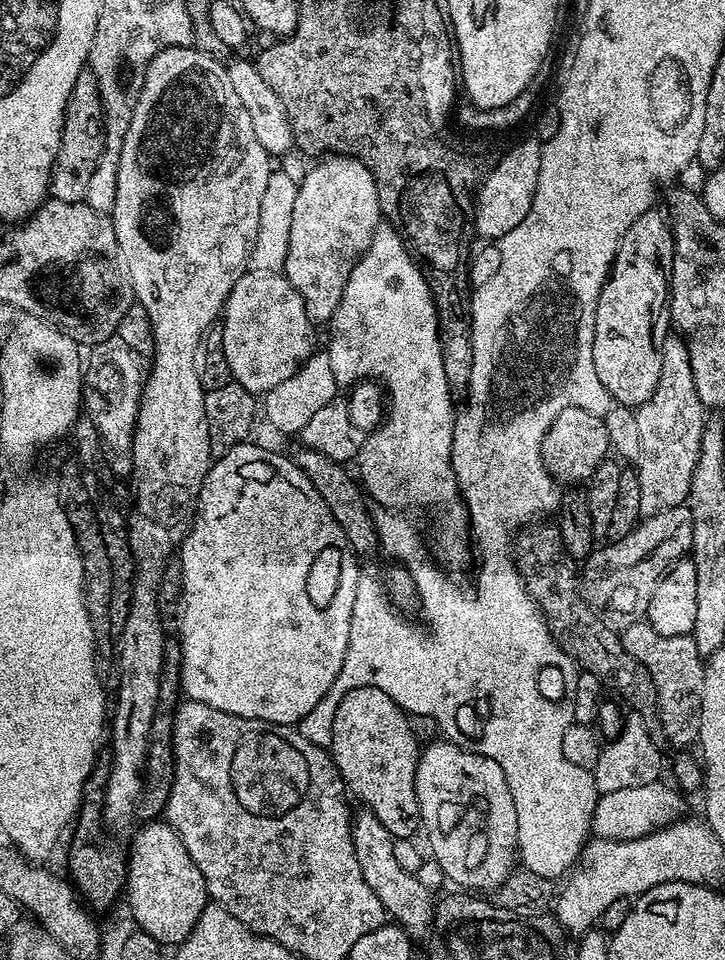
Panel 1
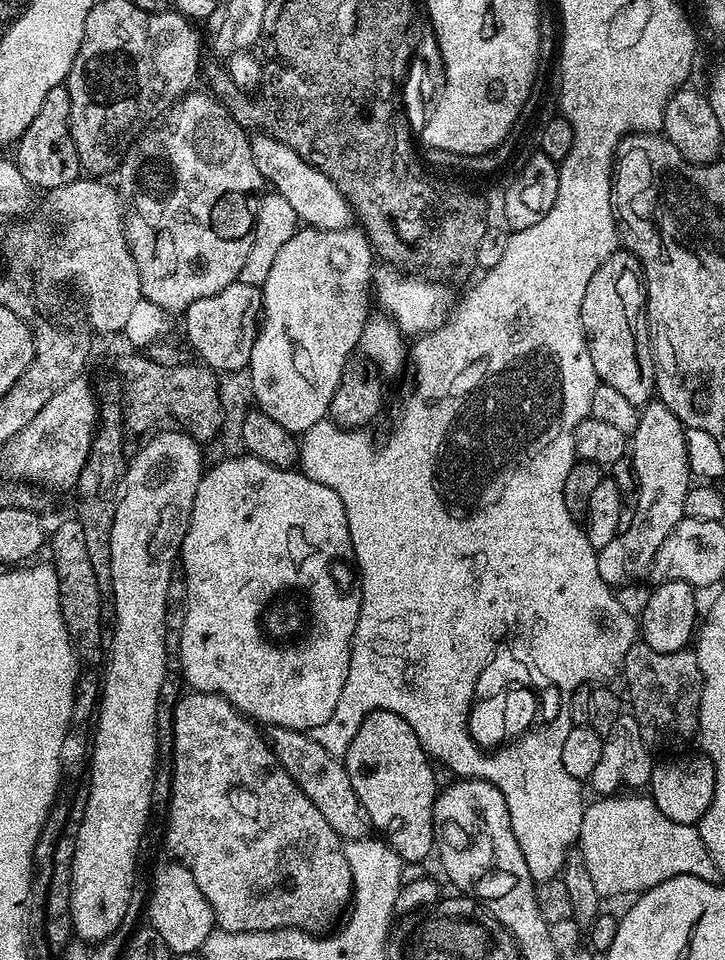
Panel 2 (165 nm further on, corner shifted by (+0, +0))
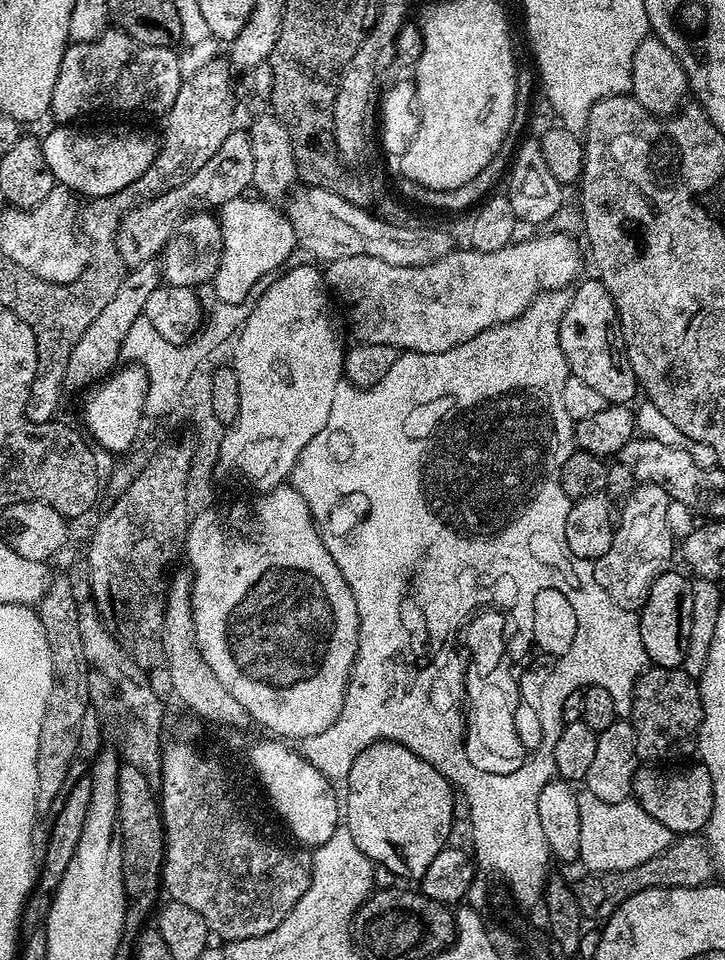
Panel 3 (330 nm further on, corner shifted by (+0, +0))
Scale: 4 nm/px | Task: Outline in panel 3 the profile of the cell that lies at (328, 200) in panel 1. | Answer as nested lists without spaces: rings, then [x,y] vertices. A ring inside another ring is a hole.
[[[308,264],[291,268],[284,270],[278,282],[259,299],[258,306],[235,337],[236,349],[232,352],[238,414],[222,438],[219,467],[236,476],[245,476],[257,493],[281,487],[291,477],[306,442],[326,426],[330,406],[334,406],[334,390],[344,375],[346,344],[340,341],[340,332],[332,321],[333,301],[325,273]]]

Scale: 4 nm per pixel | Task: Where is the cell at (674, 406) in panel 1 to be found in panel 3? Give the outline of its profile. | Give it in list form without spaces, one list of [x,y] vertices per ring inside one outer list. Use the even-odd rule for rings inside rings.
[[[637,483],[636,489],[623,501],[614,524],[610,550],[592,566],[594,578],[618,606],[636,612],[643,608],[650,586],[663,572],[669,571],[674,537],[666,522],[669,498],[662,486]]]

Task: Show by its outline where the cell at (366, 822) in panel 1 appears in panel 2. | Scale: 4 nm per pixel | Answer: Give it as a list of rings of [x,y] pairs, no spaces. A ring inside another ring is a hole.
[[[269,727],[266,739],[272,745],[276,761],[284,767],[286,774],[290,774],[290,778],[294,778],[302,794],[306,794],[306,798],[310,798],[310,802],[318,806],[322,818],[330,822],[341,841],[362,840],[369,835],[368,817],[358,802],[358,794],[354,794],[354,786],[350,786],[350,778],[341,757],[330,754],[322,746],[318,746],[318,742],[314,742],[314,738],[307,732]]]

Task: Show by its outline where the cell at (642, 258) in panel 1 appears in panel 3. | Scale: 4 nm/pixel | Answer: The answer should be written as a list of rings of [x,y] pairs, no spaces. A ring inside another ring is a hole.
[[[598,278],[591,279],[581,279],[575,285],[576,293],[573,291],[569,295],[560,323],[562,354],[568,363],[569,373],[583,380],[596,393],[602,394],[608,404],[631,405],[636,392],[638,396],[638,385],[626,354],[620,315],[616,312],[616,303],[607,286]]]

